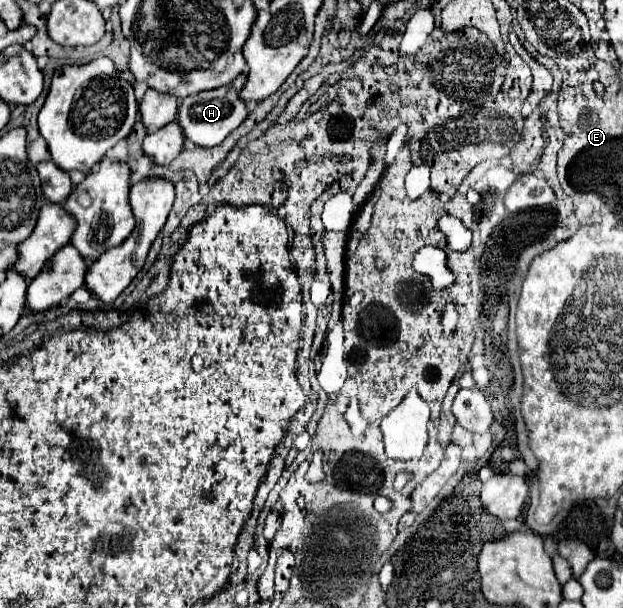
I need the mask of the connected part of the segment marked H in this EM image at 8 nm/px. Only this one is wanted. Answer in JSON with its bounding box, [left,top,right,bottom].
[178,74,248,146]

